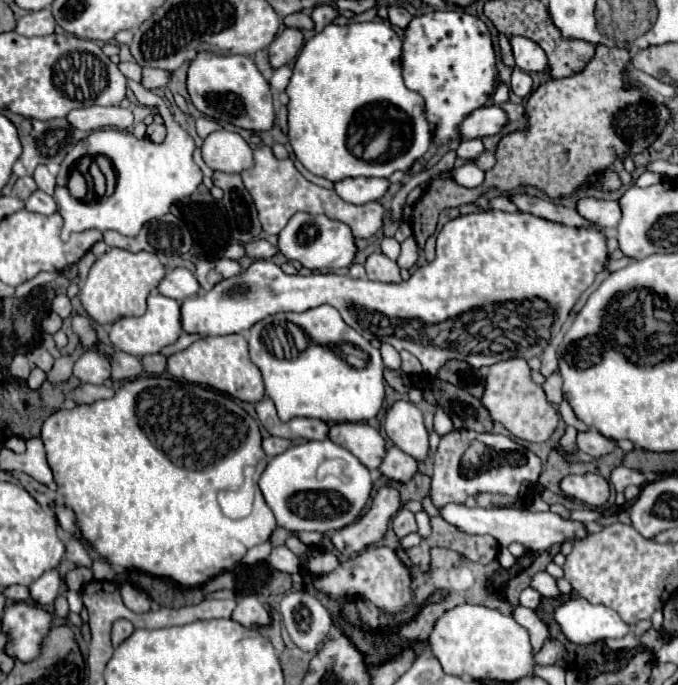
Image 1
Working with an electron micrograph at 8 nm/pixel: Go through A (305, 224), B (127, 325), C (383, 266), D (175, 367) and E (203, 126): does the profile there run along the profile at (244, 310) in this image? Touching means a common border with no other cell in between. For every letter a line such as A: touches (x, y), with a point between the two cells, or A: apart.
A: touches (332, 270)
B: touches (180, 317)
C: touches (383, 281)
D: touches (224, 335)
E: apart

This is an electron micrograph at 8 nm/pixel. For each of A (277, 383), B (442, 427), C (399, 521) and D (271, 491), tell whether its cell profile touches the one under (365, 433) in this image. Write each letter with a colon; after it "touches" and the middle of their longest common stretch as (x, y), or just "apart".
A: touches (350, 421)
B: apart
C: apart
D: touches (351, 453)

